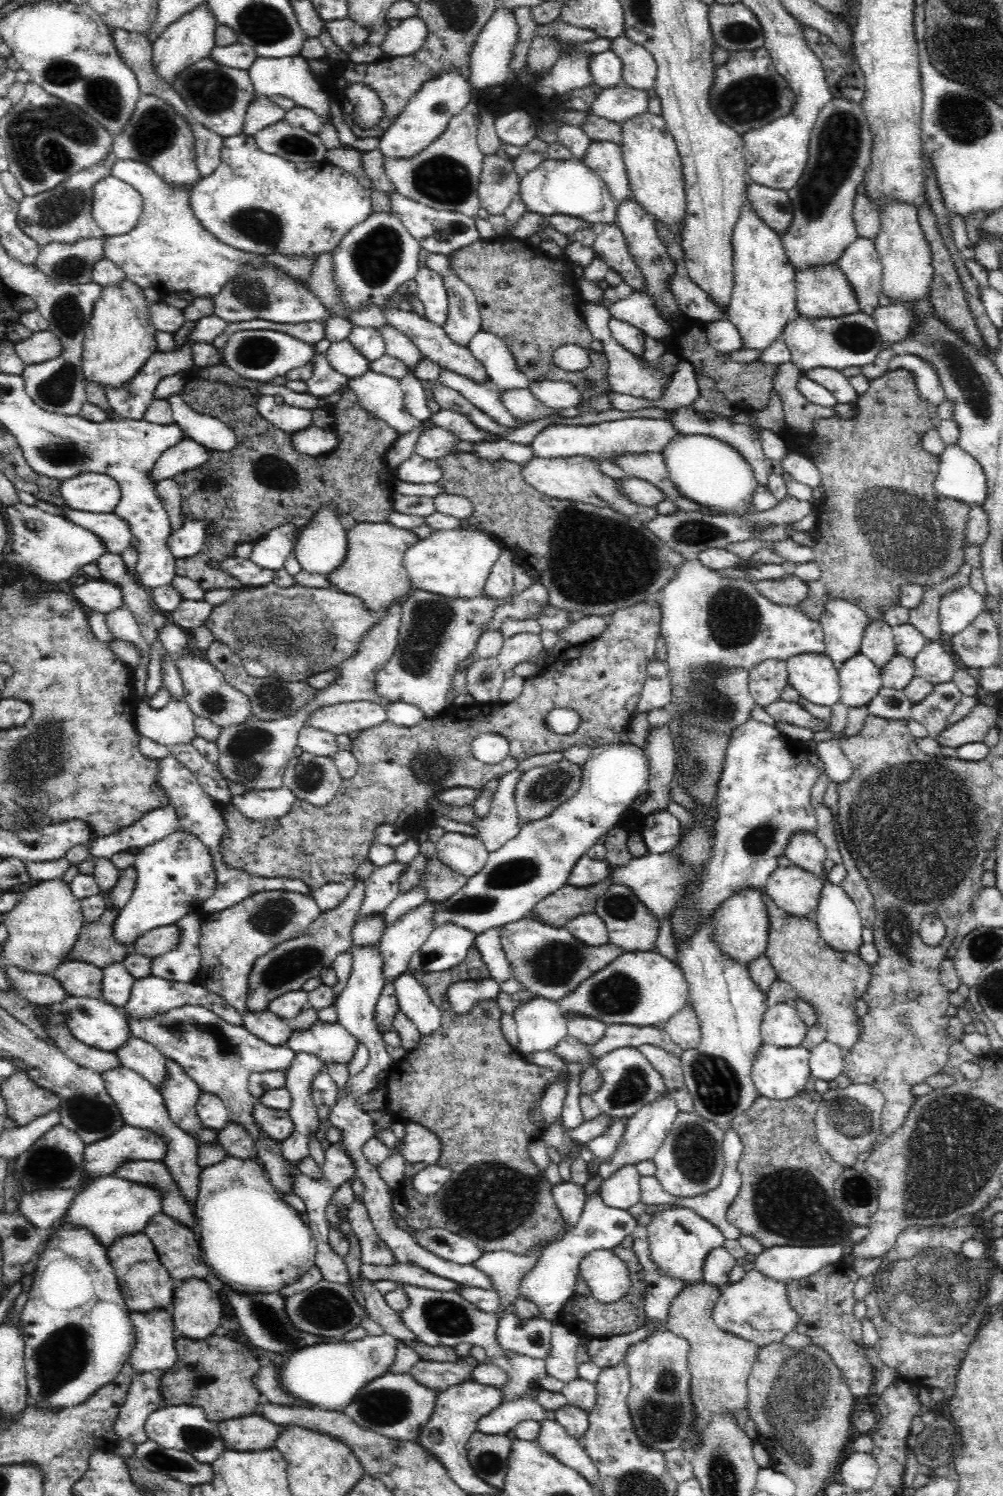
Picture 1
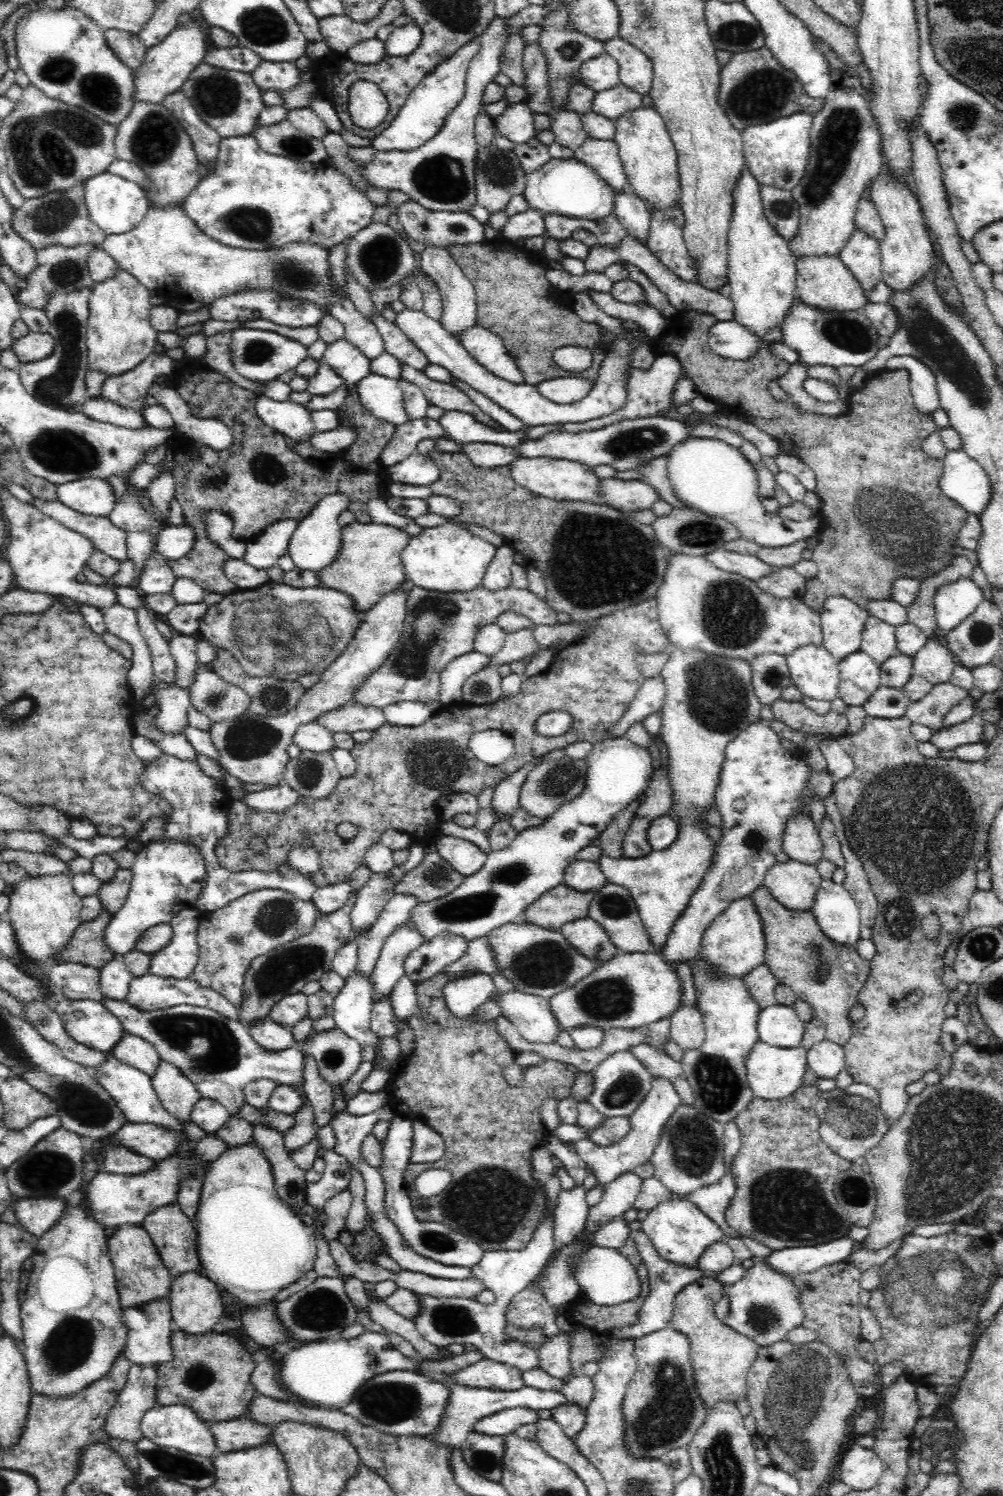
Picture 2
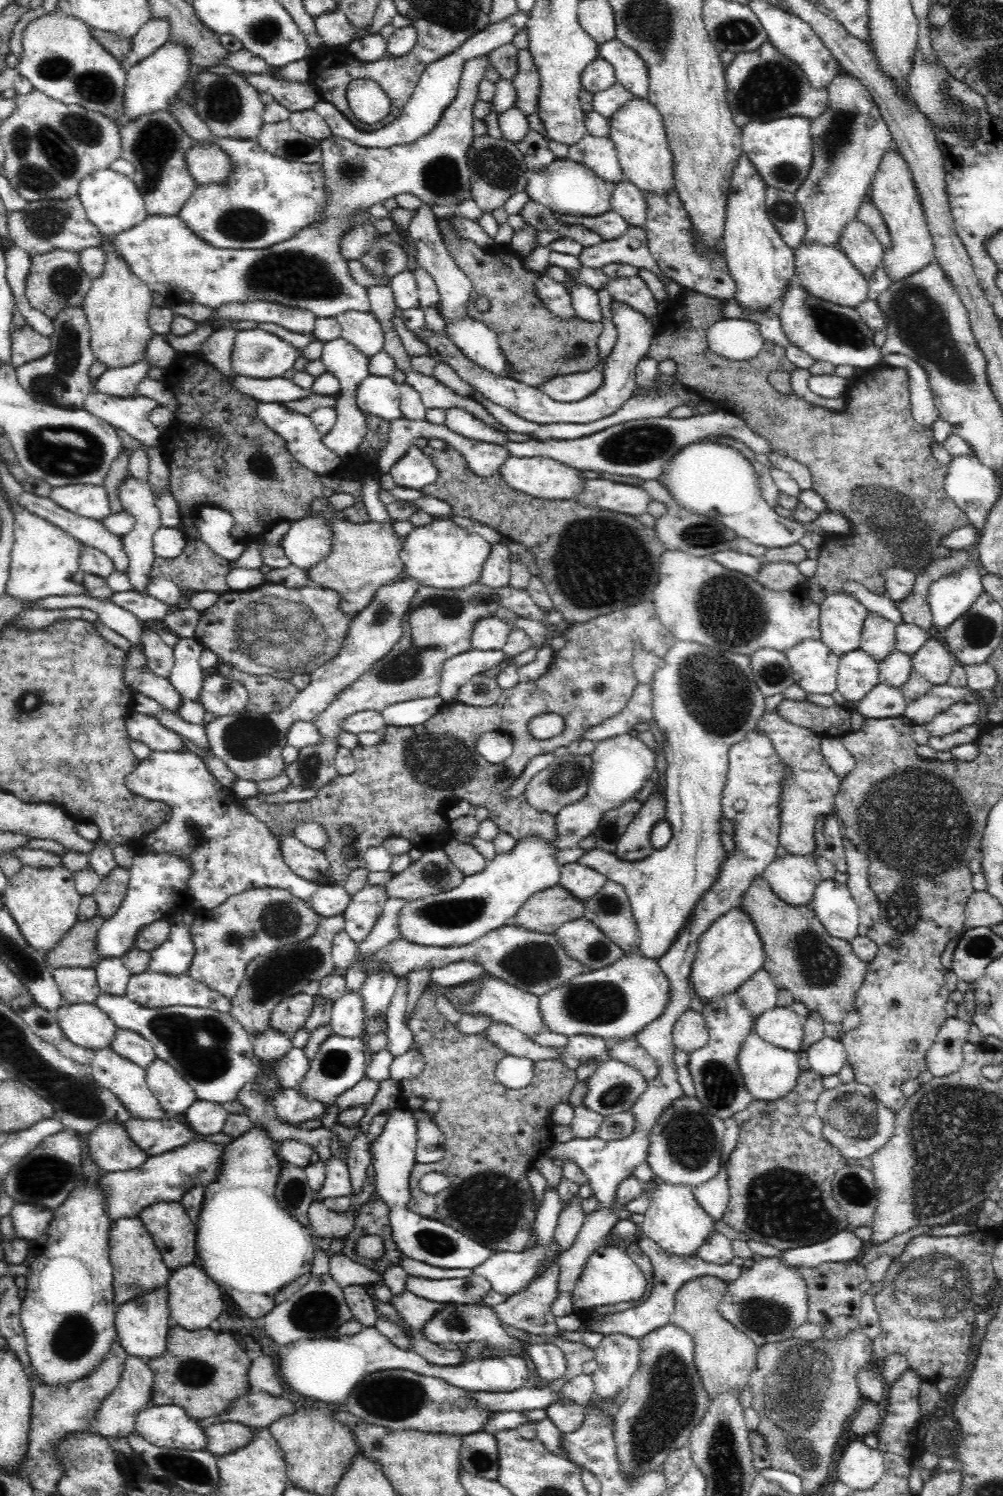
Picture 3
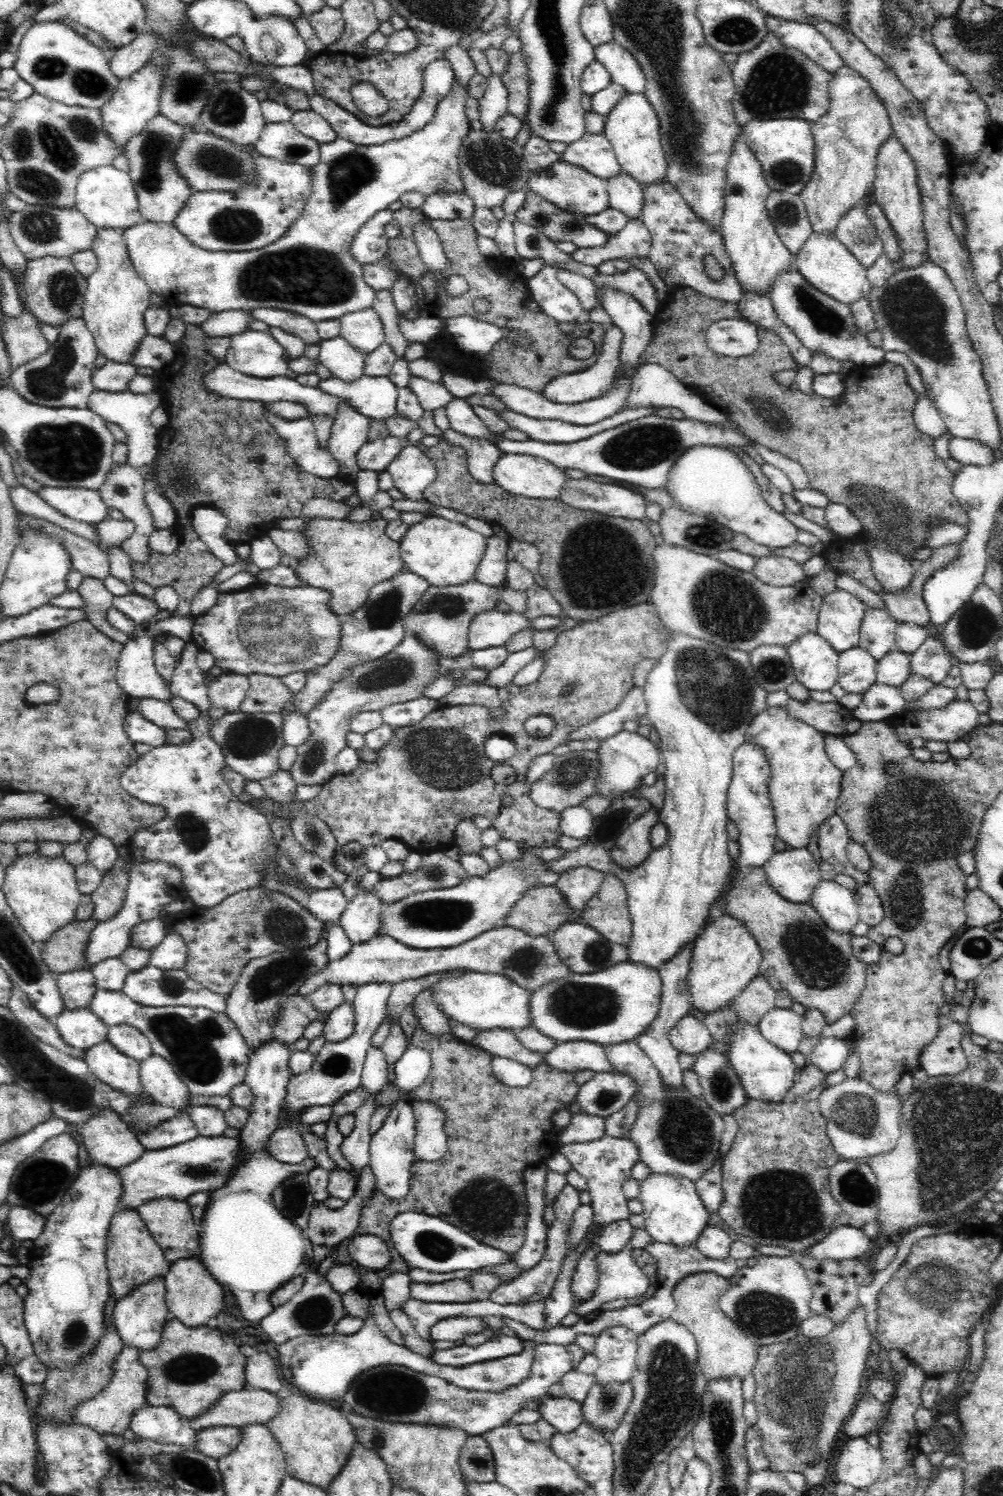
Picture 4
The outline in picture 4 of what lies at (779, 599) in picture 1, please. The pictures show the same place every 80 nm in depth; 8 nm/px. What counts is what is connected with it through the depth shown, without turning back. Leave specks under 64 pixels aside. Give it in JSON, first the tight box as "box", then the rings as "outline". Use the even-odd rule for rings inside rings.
{"box":[753,554,808,587],"outline":[[[770,554],[757,559],[753,574],[762,583],[777,587],[790,586],[808,578],[801,563],[791,558],[780,558]]]}

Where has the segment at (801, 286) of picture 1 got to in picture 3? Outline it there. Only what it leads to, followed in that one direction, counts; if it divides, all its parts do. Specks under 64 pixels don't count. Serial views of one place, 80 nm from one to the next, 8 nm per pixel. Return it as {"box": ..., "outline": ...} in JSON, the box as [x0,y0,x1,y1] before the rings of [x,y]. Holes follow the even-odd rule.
{"box":[793,242,868,308],"outline":[[[808,242],[807,245],[800,245],[793,249],[793,253],[795,254],[796,283],[813,298],[849,308],[856,308],[868,300],[868,281],[862,277],[862,273],[850,263],[849,258],[838,246]]]}

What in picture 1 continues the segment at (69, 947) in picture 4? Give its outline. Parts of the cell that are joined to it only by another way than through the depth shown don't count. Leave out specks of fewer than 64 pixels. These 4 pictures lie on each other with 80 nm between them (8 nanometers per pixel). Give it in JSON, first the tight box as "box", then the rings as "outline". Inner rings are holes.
{"box":[69,906,131,968],"outline":[[[112,906],[96,922],[85,923],[73,949],[69,952],[69,960],[91,962],[100,968],[112,963],[123,963],[131,949],[113,938],[114,924],[120,911]]]}

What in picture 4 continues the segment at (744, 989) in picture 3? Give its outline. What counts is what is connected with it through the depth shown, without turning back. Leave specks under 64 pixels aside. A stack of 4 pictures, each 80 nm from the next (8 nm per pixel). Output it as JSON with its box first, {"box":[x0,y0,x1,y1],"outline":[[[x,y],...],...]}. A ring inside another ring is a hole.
{"box":[733,974,777,1025],"outline":[[[761,974],[756,975],[740,994],[733,998],[733,1006],[740,1020],[755,1025],[769,1010],[776,1008],[777,990]]]}

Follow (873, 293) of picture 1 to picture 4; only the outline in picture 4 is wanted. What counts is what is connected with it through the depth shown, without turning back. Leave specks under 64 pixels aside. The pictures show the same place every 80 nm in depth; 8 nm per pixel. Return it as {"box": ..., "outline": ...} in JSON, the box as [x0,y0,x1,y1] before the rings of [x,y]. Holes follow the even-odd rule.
{"box":[834,200,884,270],"outline":[[[869,200],[855,203],[838,221],[834,236],[847,247],[865,266],[866,270],[884,256],[881,238],[878,238],[873,222],[866,217],[865,204]]]}

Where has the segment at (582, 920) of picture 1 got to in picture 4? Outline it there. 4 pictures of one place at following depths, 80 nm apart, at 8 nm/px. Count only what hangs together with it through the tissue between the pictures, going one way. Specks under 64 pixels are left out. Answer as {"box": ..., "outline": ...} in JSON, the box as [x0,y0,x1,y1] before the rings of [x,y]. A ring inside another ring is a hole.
{"box":[551,920,628,974],"outline":[[[580,920],[566,922],[552,933],[551,939],[564,965],[576,974],[592,974],[628,960],[627,947],[606,940],[596,929]]]}

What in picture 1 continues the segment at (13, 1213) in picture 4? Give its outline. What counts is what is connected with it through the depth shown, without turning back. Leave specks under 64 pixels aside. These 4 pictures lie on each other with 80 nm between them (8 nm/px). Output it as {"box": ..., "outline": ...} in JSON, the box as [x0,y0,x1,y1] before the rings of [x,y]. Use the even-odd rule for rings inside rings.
{"box":[19,1187,79,1233],"outline":[[[51,1187],[26,1191],[19,1203],[19,1212],[31,1225],[46,1233],[70,1208],[79,1188]]]}

